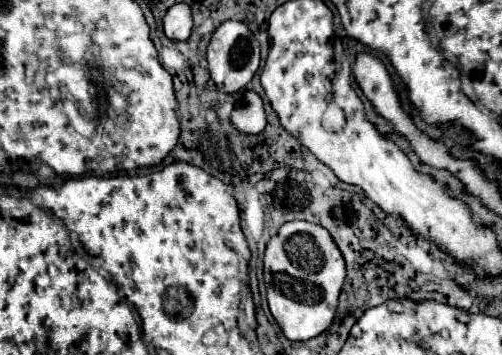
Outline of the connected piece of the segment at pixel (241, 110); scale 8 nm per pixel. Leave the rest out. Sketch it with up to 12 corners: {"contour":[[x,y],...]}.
{"contour":[[246,91],[232,111],[238,131],[258,135],[266,127],[262,99]]}

